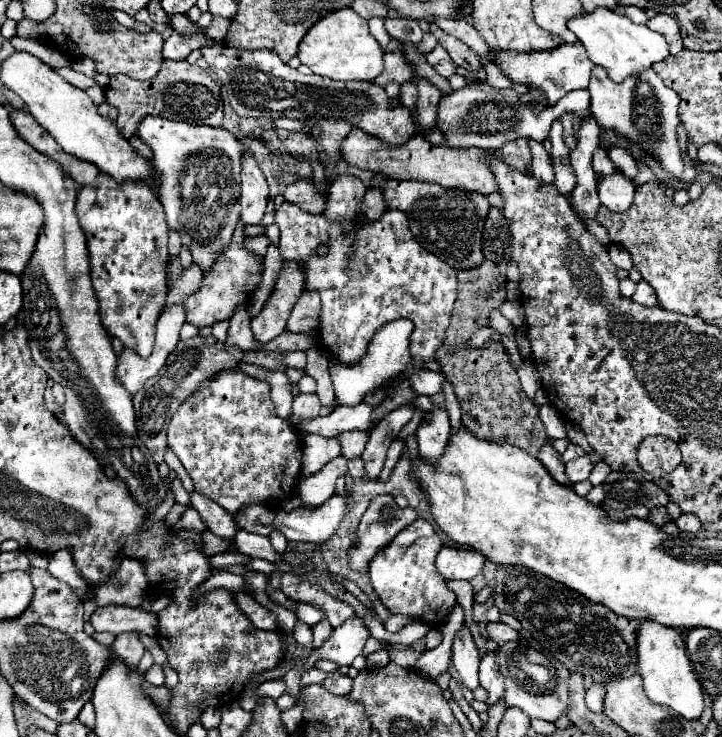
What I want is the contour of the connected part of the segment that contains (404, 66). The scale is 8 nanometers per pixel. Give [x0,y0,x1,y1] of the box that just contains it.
[375,50,413,86]

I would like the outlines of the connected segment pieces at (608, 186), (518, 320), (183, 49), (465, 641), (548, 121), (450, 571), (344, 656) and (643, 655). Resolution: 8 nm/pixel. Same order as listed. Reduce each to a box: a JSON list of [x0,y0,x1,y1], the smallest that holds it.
[[597,172,635,212],[501,302,525,326],[163,34,215,60],[451,624,479,690],[437,84,589,150],[435,546,485,580],[303,616,371,671],[637,620,705,720]]

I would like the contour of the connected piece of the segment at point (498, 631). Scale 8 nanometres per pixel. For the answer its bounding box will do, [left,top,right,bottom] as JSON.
[485,622,519,646]

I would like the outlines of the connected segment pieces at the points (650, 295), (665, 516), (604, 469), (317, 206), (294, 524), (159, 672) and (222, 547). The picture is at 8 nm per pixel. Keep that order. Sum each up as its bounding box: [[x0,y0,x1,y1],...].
[[631,280,659,306],[647,508,671,528],[588,462,611,486],[283,180,325,214],[233,496,347,542],[145,663,165,686],[203,532,229,556]]

